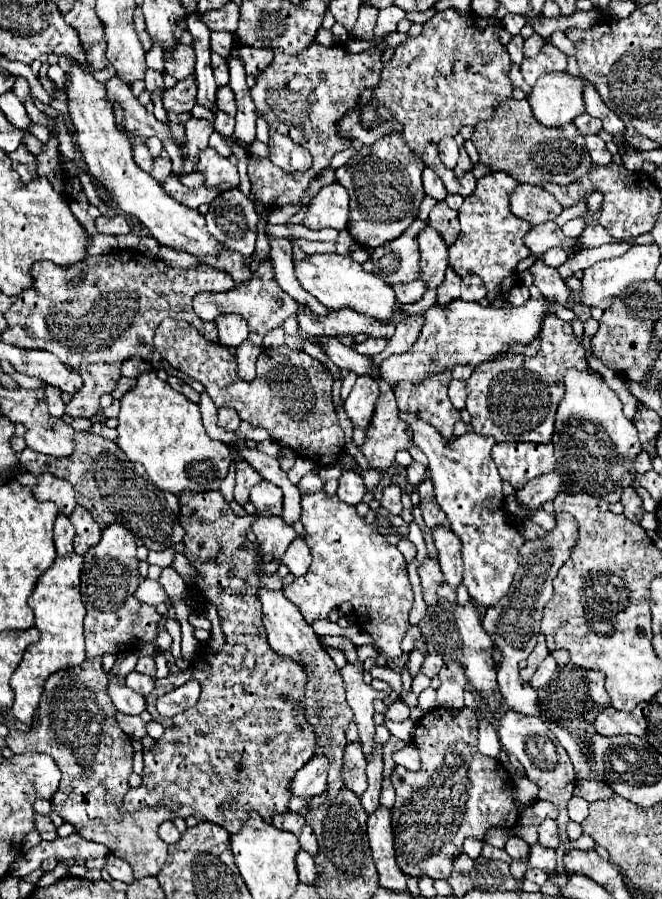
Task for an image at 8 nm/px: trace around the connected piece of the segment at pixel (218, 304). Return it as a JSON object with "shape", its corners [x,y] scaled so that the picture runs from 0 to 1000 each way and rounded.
{"shape":[[[399,290],[384,304],[381,310],[375,315],[363,315],[356,317],[353,324],[341,324],[341,326],[302,326],[293,330],[293,346],[302,355],[308,357],[323,357],[329,350],[335,348],[360,348],[375,357],[378,368],[390,370],[390,373],[405,373],[411,366],[426,364],[426,359],[432,357],[432,353],[438,353],[441,348],[447,348],[453,344],[453,339],[423,321],[423,317],[414,310],[414,299],[408,290]]]}

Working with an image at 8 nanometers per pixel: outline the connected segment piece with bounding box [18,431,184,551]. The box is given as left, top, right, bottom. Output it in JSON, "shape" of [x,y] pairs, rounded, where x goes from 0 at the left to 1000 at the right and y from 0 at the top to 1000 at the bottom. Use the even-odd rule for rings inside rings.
{"shape":[[[118,479],[112,484],[112,504],[100,511],[60,506],[45,499],[36,499],[27,511],[36,524],[45,524],[51,528],[79,526],[106,535],[115,546],[115,560],[130,564],[154,588],[166,582],[184,582],[190,588],[202,591],[208,600],[215,600],[218,608],[230,613],[245,613],[248,608],[275,602],[278,588],[254,564],[248,548],[239,546],[239,542],[233,542],[227,533],[221,533],[218,519],[211,515],[190,511],[187,502],[178,499],[172,491],[139,484],[136,479]]]}

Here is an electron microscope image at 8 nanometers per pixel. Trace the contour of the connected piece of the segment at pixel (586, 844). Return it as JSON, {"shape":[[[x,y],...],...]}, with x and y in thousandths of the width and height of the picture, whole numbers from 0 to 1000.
{"shape":[[[879,929],[876,933],[858,935],[858,940],[852,942],[852,949],[864,947],[864,944],[894,944],[894,942],[897,942],[897,933],[891,933],[888,929]]]}

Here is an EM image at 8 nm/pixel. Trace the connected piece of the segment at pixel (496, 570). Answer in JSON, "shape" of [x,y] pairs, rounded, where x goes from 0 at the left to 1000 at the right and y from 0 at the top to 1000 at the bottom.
{"shape":[[[604,457],[604,466],[619,473],[625,482],[625,495],[644,506],[662,562],[677,573],[683,591],[698,602],[698,648],[707,653],[713,669],[725,675],[752,671],[767,660],[767,653],[785,626],[782,608],[795,600],[785,595],[779,584],[764,582],[764,571],[758,566],[758,531],[752,528],[749,515],[740,506],[749,491],[722,482],[701,482],[686,491],[674,491],[656,475],[637,471],[637,466],[625,466],[625,462],[613,462]]]}

